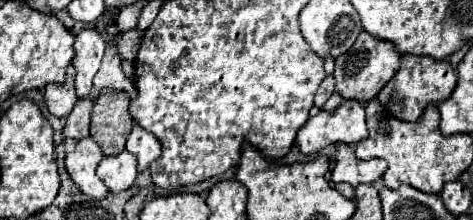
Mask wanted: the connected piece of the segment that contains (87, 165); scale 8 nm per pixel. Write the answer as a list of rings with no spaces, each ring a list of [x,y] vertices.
[[[93,138],[79,140],[75,150],[65,156],[65,166],[73,182],[83,194],[89,194],[93,198],[105,198],[105,194],[109,194],[107,186],[95,172],[101,160],[103,152],[99,150],[99,144]]]

